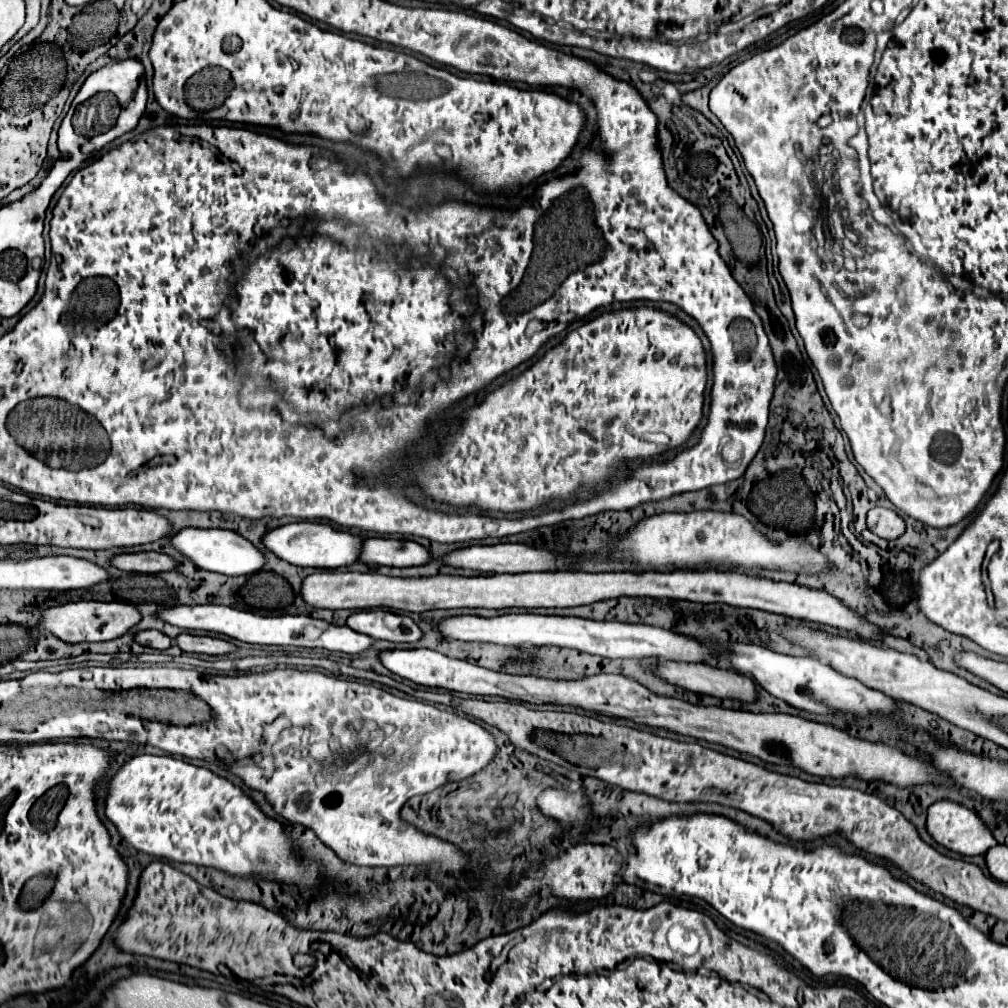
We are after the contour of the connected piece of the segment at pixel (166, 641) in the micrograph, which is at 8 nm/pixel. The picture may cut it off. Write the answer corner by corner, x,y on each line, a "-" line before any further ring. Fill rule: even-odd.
158,630
138,632
138,634
136,634
136,642
142,644
142,646
150,646
150,648
154,648
154,650
166,650
166,648
172,646
172,640
170,640
166,634
158,632

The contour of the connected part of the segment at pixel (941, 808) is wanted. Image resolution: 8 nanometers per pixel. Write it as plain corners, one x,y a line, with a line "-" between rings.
940,800
934,802
928,808
928,820
926,820
926,830
928,834
942,844
944,848
958,852
958,854
966,854
966,856
978,856
978,854
986,854
986,850
990,850
996,840
990,834
990,830
986,828
986,824
976,816
976,812
964,808
962,804
950,802
950,800

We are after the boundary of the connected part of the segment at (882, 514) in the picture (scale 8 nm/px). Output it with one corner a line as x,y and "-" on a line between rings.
872,508
868,512
868,528
880,538
894,540
904,534
904,520
888,508

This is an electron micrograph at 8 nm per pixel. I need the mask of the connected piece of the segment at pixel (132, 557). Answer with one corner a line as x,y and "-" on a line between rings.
136,552
136,554
120,554
114,556
112,564
124,572
144,572
144,574
158,574
168,572
178,566
174,558
162,552

